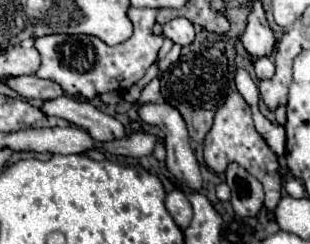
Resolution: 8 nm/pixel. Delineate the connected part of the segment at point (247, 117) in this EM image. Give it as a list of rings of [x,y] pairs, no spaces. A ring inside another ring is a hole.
[[[229,94],[227,102],[217,110],[213,128],[209,130],[209,134],[205,138],[205,152],[203,152],[203,156],[205,156],[205,164],[209,168],[213,168],[215,172],[225,172],[229,162],[237,162],[249,174],[259,178],[263,188],[265,188],[265,202],[263,202],[263,206],[267,208],[269,220],[275,220],[275,206],[277,206],[277,202],[281,198],[281,188],[283,188],[279,162],[277,162],[277,156],[269,150],[267,142],[255,130],[249,104],[243,100],[241,94]]]

